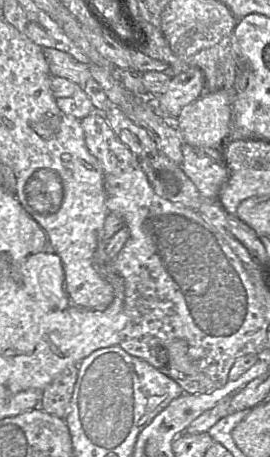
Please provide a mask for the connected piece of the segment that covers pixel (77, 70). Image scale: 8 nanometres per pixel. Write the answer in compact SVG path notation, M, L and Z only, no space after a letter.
M43 48L43 52L52 77L62 77L79 85L92 78L88 66L70 54L53 48Z

